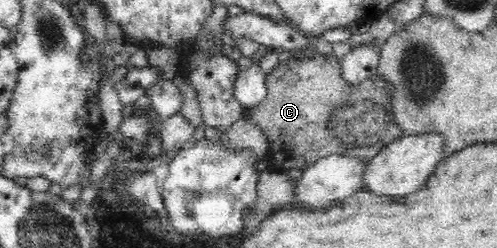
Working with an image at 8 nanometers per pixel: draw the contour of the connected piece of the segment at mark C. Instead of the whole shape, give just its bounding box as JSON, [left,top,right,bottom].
[242,36,404,172]

